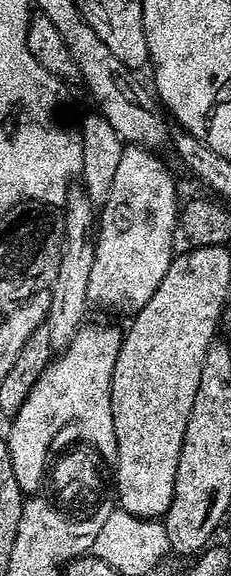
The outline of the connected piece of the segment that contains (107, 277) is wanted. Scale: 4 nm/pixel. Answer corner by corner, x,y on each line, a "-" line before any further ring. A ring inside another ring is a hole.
128,145
122,151
110,195
98,211
94,267
90,267
88,284
89,302
112,313
127,315
134,315
146,307
150,295
158,291
158,283
162,283
170,267
175,237
178,237
178,200
171,171
153,150
-
124,185
132,185
132,205
124,205
124,197
120,197
-
132,221
140,221
140,225
132,225
-
152,253
156,253
156,257
152,257

